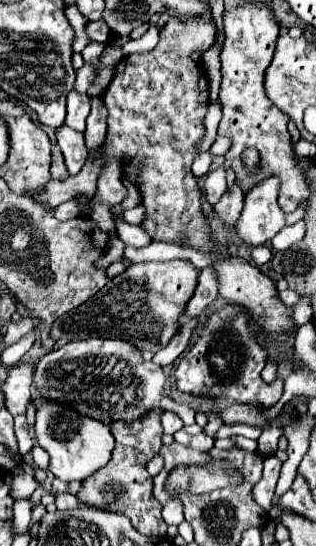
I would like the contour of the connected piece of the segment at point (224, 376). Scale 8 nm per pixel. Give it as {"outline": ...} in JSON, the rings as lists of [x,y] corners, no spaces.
{"outline":[[[227,304],[213,312],[195,346],[183,356],[177,366],[177,388],[191,394],[209,394],[219,398],[219,406],[235,402],[249,402],[261,406],[273,406],[283,394],[283,380],[277,378],[267,384],[261,380],[261,370],[267,360],[267,350],[255,342],[255,330],[249,328],[249,316],[243,308]]]}

